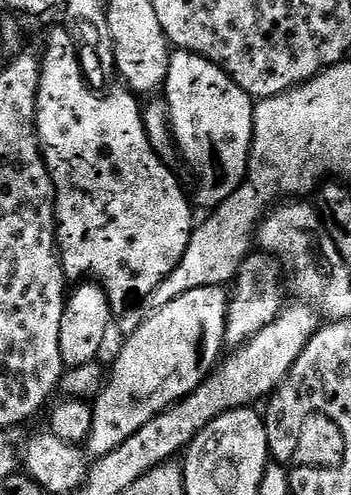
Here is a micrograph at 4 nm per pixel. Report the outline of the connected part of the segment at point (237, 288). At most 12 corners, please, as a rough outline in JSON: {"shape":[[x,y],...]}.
{"shape":[[252,253],[229,291],[228,348],[243,346],[285,306],[285,271]]}

